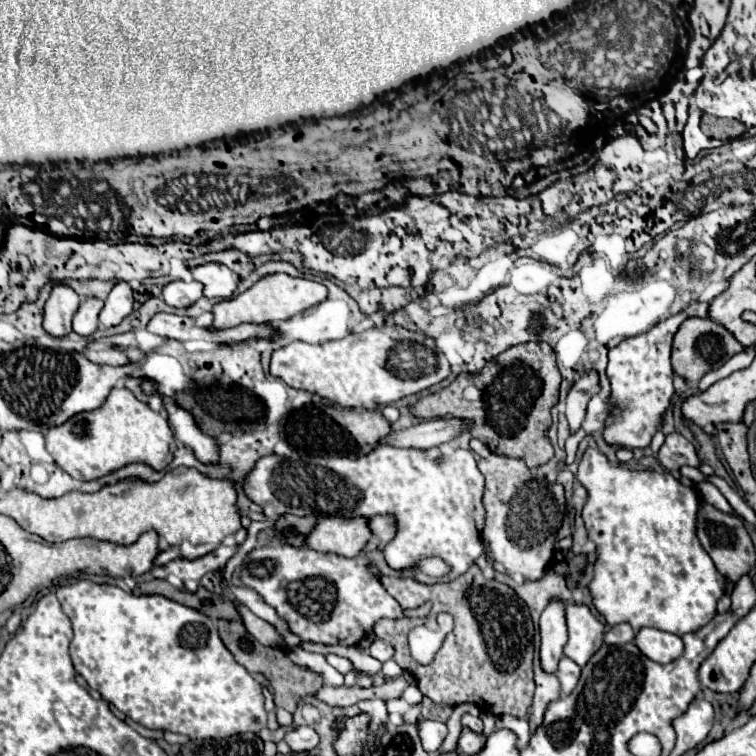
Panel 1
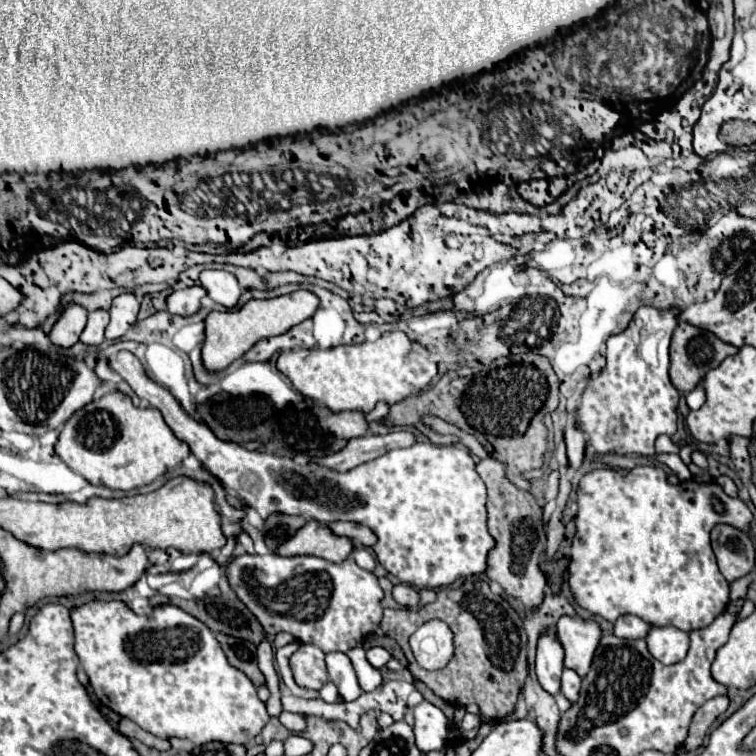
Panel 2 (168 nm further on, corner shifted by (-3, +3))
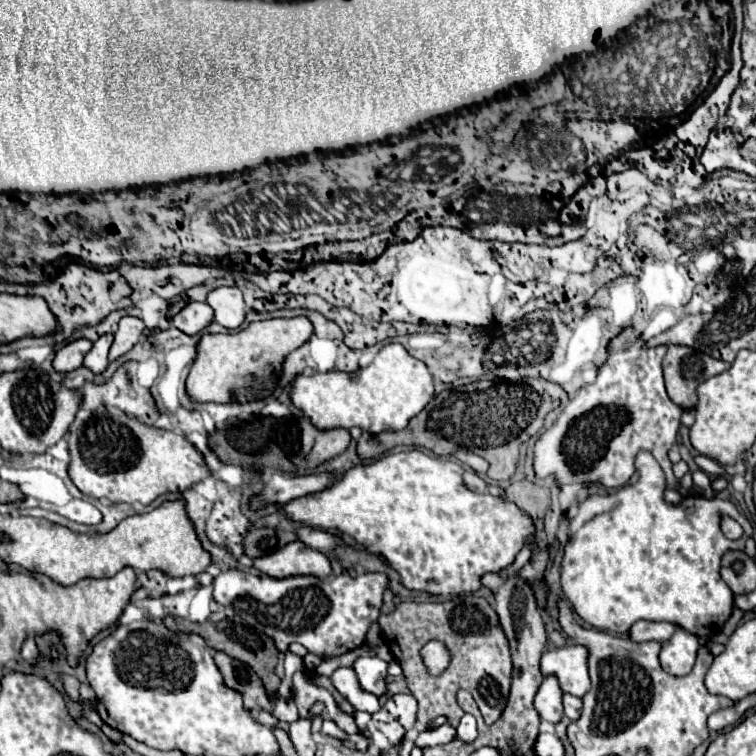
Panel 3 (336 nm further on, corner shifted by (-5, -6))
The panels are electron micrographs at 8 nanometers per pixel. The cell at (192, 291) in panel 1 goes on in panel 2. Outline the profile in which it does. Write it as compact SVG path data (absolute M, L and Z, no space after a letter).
M199 285L177 289L167 297L167 311L175 315L193 315L199 311L199 301L205 295L205 289Z

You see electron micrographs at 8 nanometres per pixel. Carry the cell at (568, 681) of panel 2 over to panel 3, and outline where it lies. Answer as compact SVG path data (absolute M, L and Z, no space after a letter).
M565 694L563 696L563 708L565 708L565 716L569 720L577 720L579 718L579 712L581 712L581 700L579 698L573 698L571 694Z

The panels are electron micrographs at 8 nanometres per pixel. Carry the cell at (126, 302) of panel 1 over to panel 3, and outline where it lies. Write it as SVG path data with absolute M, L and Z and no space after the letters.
M125 316L121 318L119 322L119 330L115 334L115 340L113 340L113 346L111 346L111 352L109 352L109 360L117 360L119 356L127 354L141 338L145 330L145 324L143 320L139 318L133 318L133 316Z

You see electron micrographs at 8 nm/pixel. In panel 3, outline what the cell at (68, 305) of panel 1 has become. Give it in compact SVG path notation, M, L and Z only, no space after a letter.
M81 338L81 340L75 340L71 344L67 344L65 348L61 348L57 354L55 354L55 360L53 360L53 368L61 374L67 374L71 370L77 370L81 364L83 364L83 358L85 354L91 350L91 342Z

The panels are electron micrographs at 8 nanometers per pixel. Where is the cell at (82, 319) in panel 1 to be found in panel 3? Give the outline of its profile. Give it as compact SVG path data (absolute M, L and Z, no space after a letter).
M111 334L101 336L101 338L93 344L91 352L85 356L85 368L89 368L93 374L105 372L105 368L107 368L107 364L109 364L107 354L109 354L111 342L113 342L113 336L111 336Z

